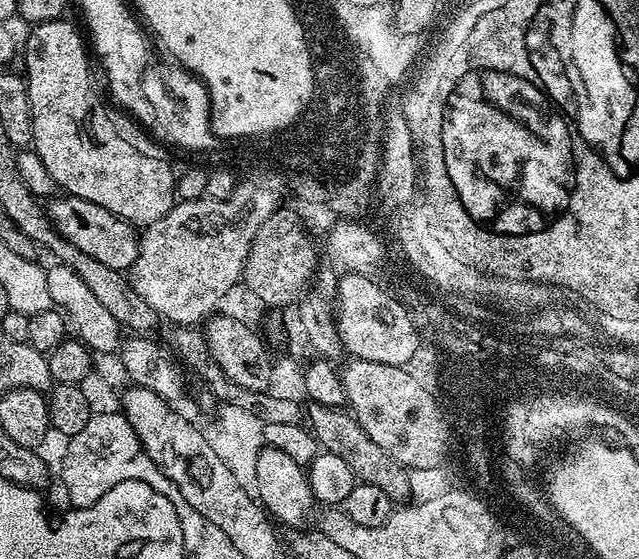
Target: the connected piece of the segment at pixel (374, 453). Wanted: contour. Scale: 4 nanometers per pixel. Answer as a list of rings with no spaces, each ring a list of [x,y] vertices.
[[[313,404],[307,410],[307,426],[316,436],[320,449],[326,454],[342,458],[347,463],[347,468],[351,468],[354,479],[383,488],[383,492],[387,492],[387,496],[394,500],[405,500],[401,498],[408,496],[410,471],[391,456],[387,456],[387,452],[383,452],[383,448],[379,448],[379,444],[375,444],[375,440],[371,440],[367,432],[363,432],[352,413],[341,408]]]

